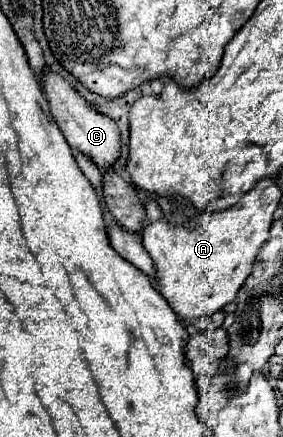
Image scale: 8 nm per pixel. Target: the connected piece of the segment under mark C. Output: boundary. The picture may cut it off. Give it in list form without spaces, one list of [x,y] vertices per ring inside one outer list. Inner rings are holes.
[[[45,67],[41,73],[41,85],[43,85],[45,97],[51,107],[51,115],[55,119],[57,127],[61,129],[61,133],[65,135],[67,143],[71,145],[71,149],[81,151],[103,173],[107,169],[113,169],[121,155],[121,131],[119,131],[117,123],[111,117],[107,117],[105,113],[97,111],[97,107],[91,101],[87,101],[85,97],[81,97],[65,77],[51,71],[49,67]]]

